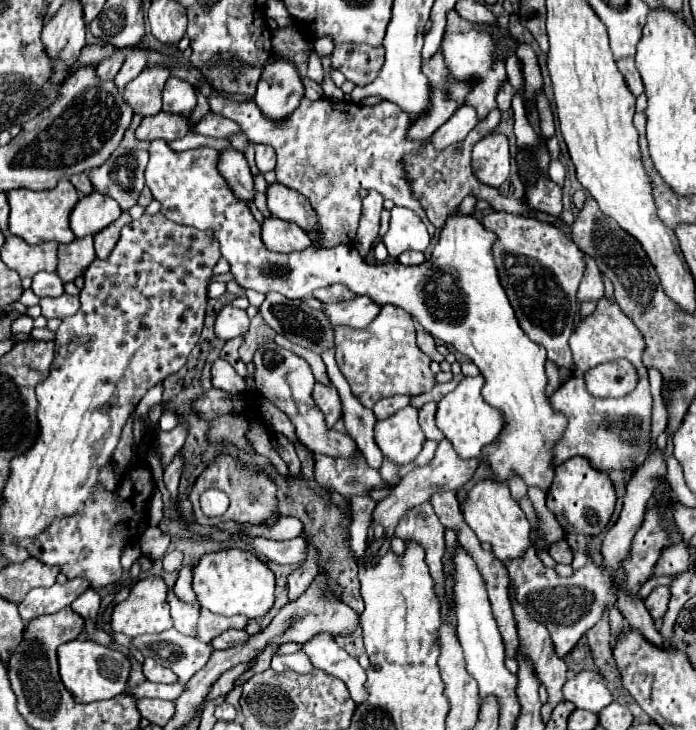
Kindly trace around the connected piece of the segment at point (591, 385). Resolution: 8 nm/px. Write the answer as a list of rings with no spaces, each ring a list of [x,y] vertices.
[[[610,361],[606,365],[598,365],[584,373],[586,389],[590,395],[598,399],[608,399],[608,397],[624,397],[630,393],[638,383],[636,369],[626,361]]]

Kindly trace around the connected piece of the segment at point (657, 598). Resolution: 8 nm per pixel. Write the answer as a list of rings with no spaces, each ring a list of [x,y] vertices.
[[[658,585],[652,589],[652,593],[644,599],[646,603],[646,609],[650,611],[650,615],[658,621],[664,617],[666,613],[666,607],[668,607],[668,599],[670,599],[670,589],[664,587],[664,585]]]

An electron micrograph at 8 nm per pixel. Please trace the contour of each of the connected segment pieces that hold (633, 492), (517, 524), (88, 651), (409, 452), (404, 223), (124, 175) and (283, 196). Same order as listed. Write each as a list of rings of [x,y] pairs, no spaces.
[[[656,451],[654,455],[650,455],[644,465],[634,473],[634,477],[630,479],[630,483],[626,485],[626,497],[624,497],[624,507],[622,507],[622,513],[616,521],[616,525],[606,533],[606,539],[602,543],[602,555],[604,555],[604,565],[606,567],[614,567],[618,569],[620,561],[628,557],[628,549],[630,549],[630,543],[632,543],[632,537],[636,535],[636,531],[640,529],[642,521],[644,521],[644,509],[646,509],[646,503],[648,499],[652,497],[654,489],[664,481],[666,477],[666,463],[662,459],[662,455]]]
[[[478,481],[466,493],[466,501],[460,501],[460,505],[462,505],[466,523],[472,527],[472,531],[476,533],[476,537],[480,541],[488,541],[492,545],[492,551],[500,561],[520,557],[526,551],[526,547],[530,545],[530,541],[528,541],[530,523],[528,523],[526,515],[522,513],[520,505],[512,499],[506,485],[500,485],[494,481]]]
[[[74,639],[70,643],[60,645],[58,661],[60,661],[60,677],[66,685],[66,689],[72,693],[74,701],[78,701],[78,703],[112,699],[118,693],[128,689],[130,661],[116,649],[98,645],[90,639]]]
[[[404,407],[384,421],[376,421],[376,443],[386,459],[396,465],[408,465],[418,457],[424,441],[424,433],[418,425],[418,411]]]
[[[394,207],[390,229],[384,235],[384,245],[390,257],[400,257],[404,251],[422,251],[430,245],[430,235],[422,219],[406,207]]]
[[[118,147],[104,165],[94,167],[88,175],[94,189],[116,199],[122,211],[126,211],[136,205],[138,195],[144,189],[146,163],[148,151]]]
[[[282,183],[268,185],[266,205],[268,205],[268,211],[272,213],[272,217],[294,221],[304,231],[314,229],[316,215],[310,209],[310,203],[306,201],[306,197],[302,197],[298,191],[290,189]]]

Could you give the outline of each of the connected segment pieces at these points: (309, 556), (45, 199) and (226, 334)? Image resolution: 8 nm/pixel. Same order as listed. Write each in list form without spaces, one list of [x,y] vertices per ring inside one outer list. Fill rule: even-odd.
[[[306,539],[308,551],[306,551],[306,561],[298,563],[296,571],[290,573],[288,577],[288,599],[294,601],[298,595],[304,593],[304,589],[314,581],[318,575],[318,549]]]
[[[62,179],[54,189],[48,191],[32,191],[32,189],[12,189],[8,193],[10,205],[10,233],[22,237],[30,245],[38,245],[44,241],[70,243],[74,233],[68,225],[68,215],[78,203],[78,191],[68,179]]]
[[[226,305],[216,319],[216,335],[224,341],[240,337],[248,331],[248,315],[242,309]]]

